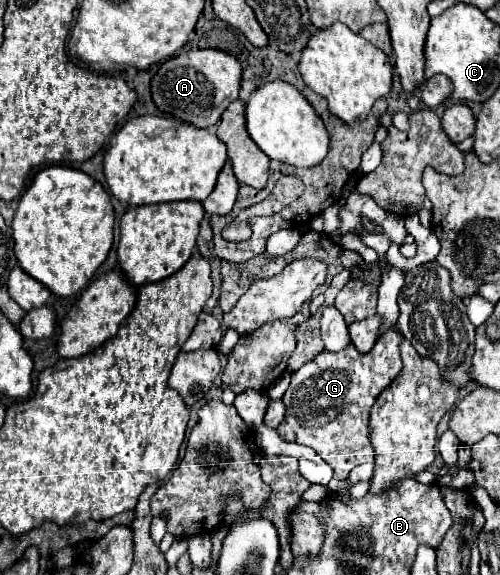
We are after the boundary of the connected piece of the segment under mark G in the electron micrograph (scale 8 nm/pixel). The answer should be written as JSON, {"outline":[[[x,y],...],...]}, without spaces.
{"outline":[[[396,330],[380,336],[368,354],[360,354],[352,344],[340,352],[322,350],[318,358],[292,374],[284,394],[286,416],[276,428],[280,438],[310,446],[334,470],[336,480],[346,480],[350,470],[364,462],[374,462],[368,438],[368,414],[378,394],[400,374],[400,342]]]}

